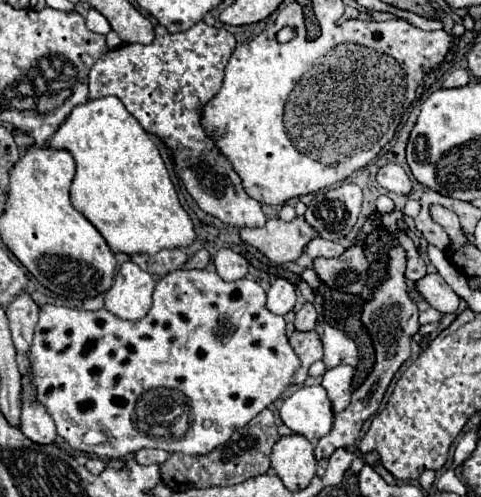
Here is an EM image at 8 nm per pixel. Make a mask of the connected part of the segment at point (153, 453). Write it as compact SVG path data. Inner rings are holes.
M139 450L139 452L135 454L135 460L137 460L137 464L141 464L141 466L161 464L161 462L165 462L167 458L169 458L169 452L165 452L165 450Z

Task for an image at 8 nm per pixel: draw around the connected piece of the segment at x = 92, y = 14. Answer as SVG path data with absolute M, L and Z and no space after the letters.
M89 10L89 14L87 14L87 28L91 30L91 32L97 32L97 34L109 34L109 30L111 30L111 26L109 26L109 22L105 20L105 16L103 14L99 14L97 10Z

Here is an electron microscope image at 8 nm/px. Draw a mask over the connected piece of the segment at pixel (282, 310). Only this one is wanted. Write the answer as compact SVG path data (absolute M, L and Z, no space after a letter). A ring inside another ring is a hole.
M283 278L275 280L275 284L267 292L267 308L273 314L285 316L287 312L293 310L293 306L295 306L295 286Z

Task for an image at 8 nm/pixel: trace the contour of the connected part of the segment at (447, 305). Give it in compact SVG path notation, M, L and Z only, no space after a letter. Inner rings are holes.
M427 274L425 278L421 278L421 282L417 282L417 290L441 314L451 314L459 310L461 298L439 274Z

